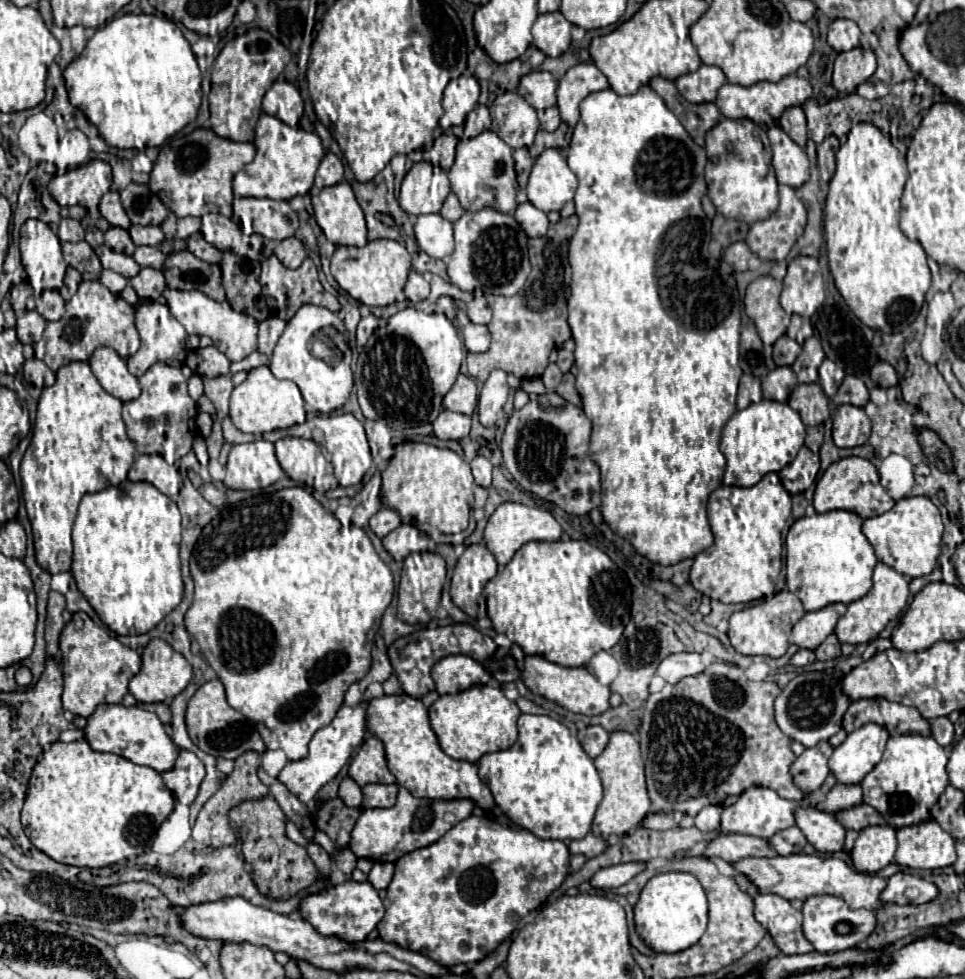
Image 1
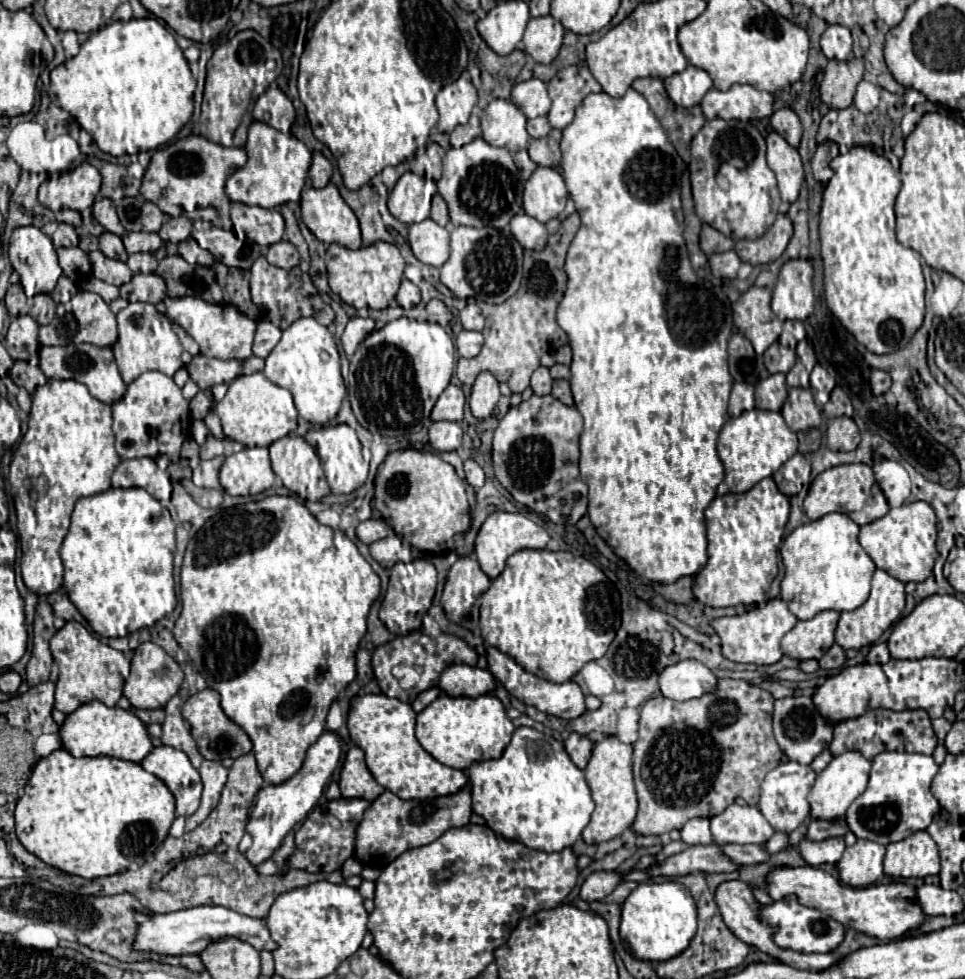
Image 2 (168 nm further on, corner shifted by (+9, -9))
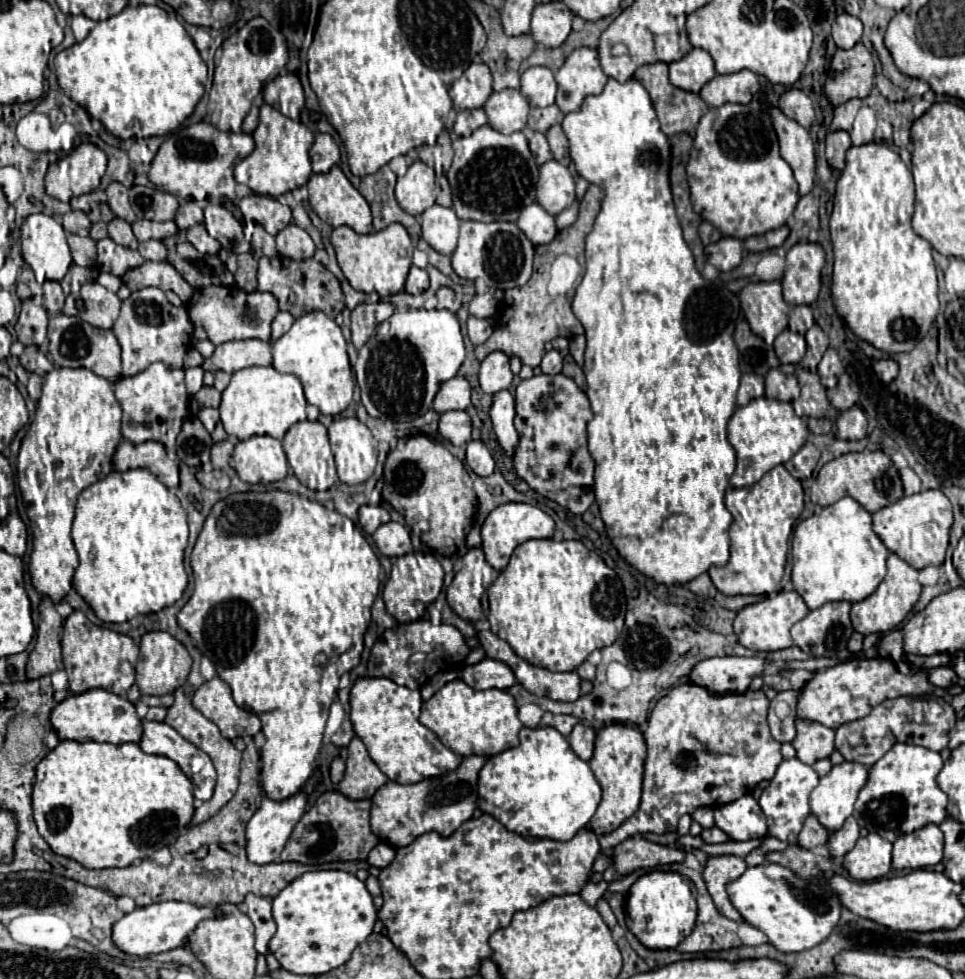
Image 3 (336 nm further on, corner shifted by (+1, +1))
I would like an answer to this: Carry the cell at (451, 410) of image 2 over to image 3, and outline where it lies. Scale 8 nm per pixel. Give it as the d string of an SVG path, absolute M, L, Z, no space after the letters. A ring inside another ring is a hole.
M456 375L454 379L442 383L436 399L434 399L434 411L444 413L452 409L468 409L470 407L470 383L466 377Z

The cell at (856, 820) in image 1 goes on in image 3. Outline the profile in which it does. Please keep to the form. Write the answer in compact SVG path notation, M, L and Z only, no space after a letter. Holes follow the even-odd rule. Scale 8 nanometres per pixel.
M810 815L804 821L804 827L802 827L800 835L798 835L798 845L802 845L804 849L814 849L818 845L824 845L828 835L830 835L830 831L814 815Z

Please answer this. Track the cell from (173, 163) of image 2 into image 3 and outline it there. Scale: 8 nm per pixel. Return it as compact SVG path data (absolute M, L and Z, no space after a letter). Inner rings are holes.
M194 123L182 127L168 135L168 139L160 145L152 167L150 181L176 197L190 197L196 201L218 199L226 209L232 211L236 219L242 219L242 213L234 205L236 201L236 181L234 181L234 163L236 159L244 159L252 153L254 139L246 133L222 133L210 123Z

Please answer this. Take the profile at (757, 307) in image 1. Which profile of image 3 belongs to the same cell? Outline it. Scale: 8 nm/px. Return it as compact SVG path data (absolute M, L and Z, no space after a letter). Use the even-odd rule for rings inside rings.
M780 281L748 283L740 291L740 303L750 329L770 345L788 327L788 315L792 309L782 299Z

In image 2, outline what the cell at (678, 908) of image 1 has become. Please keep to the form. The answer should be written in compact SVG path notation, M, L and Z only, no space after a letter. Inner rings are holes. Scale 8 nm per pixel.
M676 881L640 883L622 905L620 937L632 949L632 957L666 961L682 953L696 933L696 903L688 889Z

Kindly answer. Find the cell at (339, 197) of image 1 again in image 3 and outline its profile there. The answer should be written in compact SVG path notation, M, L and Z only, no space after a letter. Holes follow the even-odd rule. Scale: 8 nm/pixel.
M332 167L328 173L322 175L312 175L308 179L308 193L310 193L310 205L316 211L316 215L326 221L332 227L350 227L356 233L372 233L372 215L370 215L370 207L366 203L366 199L352 187L352 183L346 179L346 175L342 173L340 167Z

